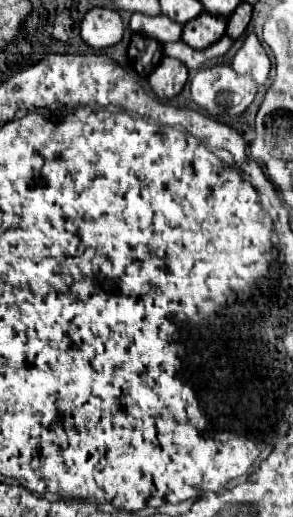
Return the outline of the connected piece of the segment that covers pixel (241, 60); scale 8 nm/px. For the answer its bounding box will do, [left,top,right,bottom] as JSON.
[231,32,271,86]

